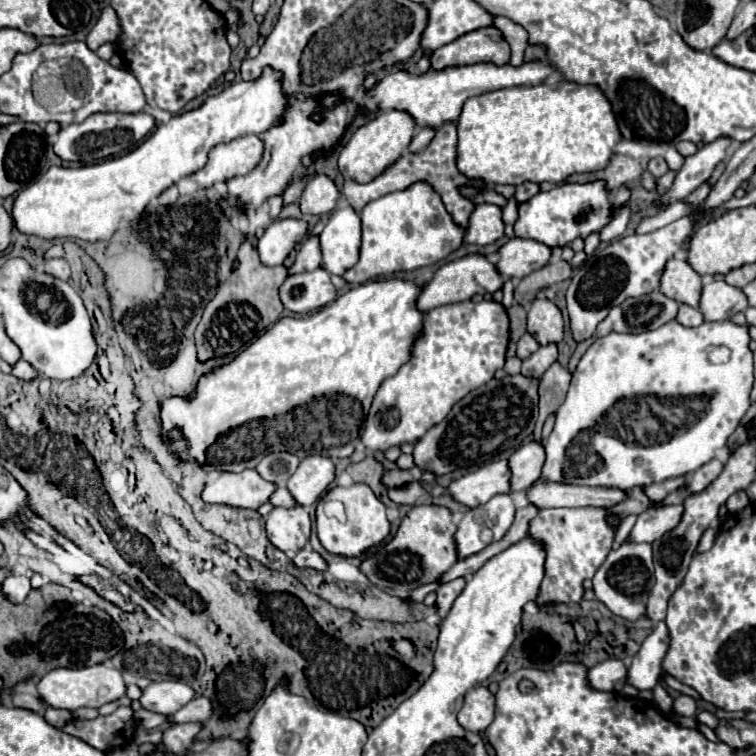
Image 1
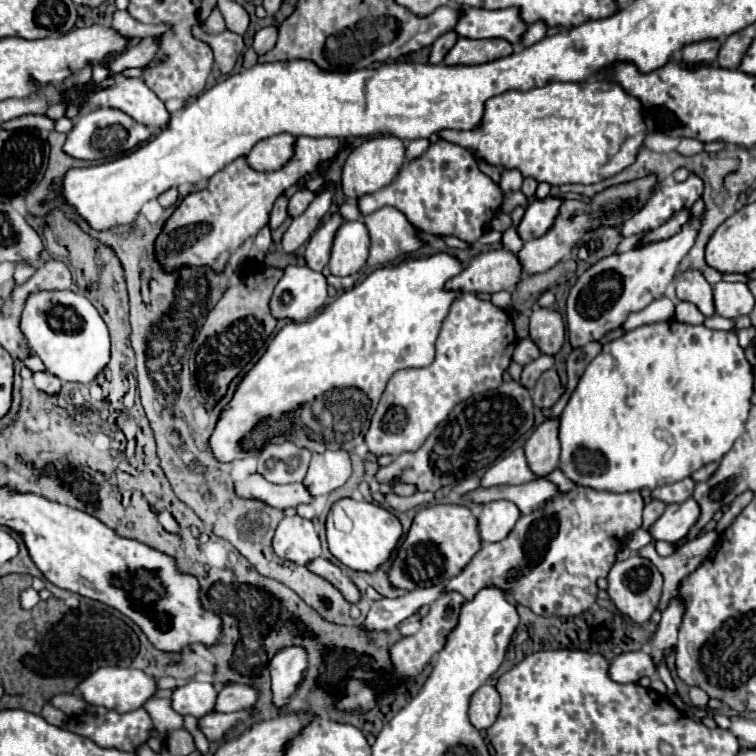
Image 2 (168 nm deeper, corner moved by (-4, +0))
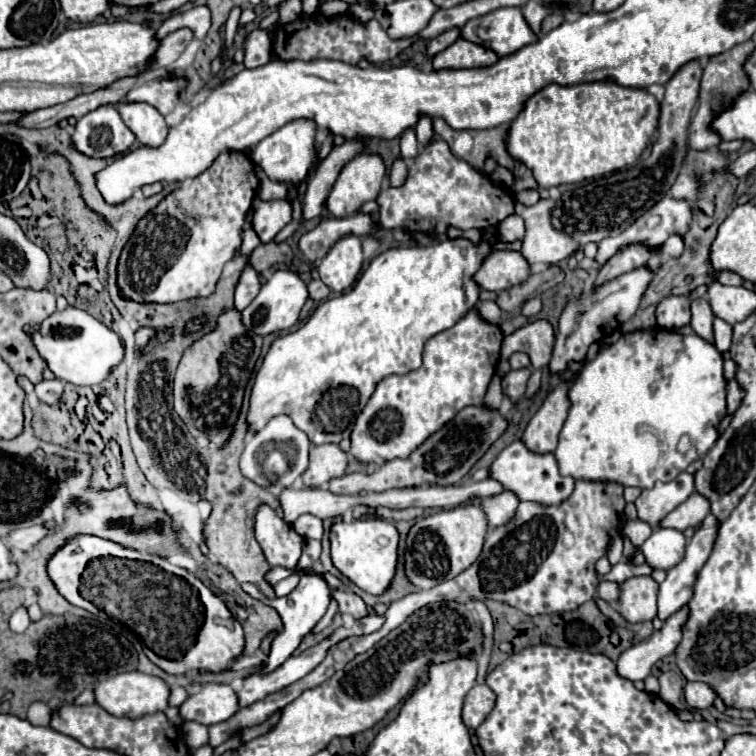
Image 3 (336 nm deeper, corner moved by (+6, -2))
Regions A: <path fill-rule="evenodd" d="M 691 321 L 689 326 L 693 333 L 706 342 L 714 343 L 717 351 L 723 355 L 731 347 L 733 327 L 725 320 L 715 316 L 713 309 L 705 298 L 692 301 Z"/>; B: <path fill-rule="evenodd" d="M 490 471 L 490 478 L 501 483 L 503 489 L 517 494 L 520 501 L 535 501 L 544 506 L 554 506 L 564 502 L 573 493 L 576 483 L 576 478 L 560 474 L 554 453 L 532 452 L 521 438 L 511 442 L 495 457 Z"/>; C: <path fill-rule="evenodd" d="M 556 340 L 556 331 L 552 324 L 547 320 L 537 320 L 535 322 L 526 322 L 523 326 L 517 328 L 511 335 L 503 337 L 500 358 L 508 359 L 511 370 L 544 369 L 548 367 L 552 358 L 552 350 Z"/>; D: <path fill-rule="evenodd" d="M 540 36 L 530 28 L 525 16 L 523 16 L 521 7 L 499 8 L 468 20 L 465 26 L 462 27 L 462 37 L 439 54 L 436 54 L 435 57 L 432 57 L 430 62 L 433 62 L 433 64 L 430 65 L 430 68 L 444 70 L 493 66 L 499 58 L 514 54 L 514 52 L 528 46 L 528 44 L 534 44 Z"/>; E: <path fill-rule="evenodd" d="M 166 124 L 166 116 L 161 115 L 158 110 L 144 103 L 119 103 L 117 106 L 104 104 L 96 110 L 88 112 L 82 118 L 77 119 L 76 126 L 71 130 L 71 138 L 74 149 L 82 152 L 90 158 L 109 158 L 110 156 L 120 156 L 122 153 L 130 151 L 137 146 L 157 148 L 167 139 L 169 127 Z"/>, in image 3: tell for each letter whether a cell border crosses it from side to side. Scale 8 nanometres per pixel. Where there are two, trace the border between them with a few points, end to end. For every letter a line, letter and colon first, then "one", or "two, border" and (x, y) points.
A: two, border (716, 317), (712, 324), (714, 342)
B: one
C: two, border (508, 359), (515, 351), (522, 351), (529, 358), (531, 368)
D: two, border (462, 37), (488, 47), (499, 57)
E: two, border (117, 106), (122, 122), (134, 135), (137, 143)

